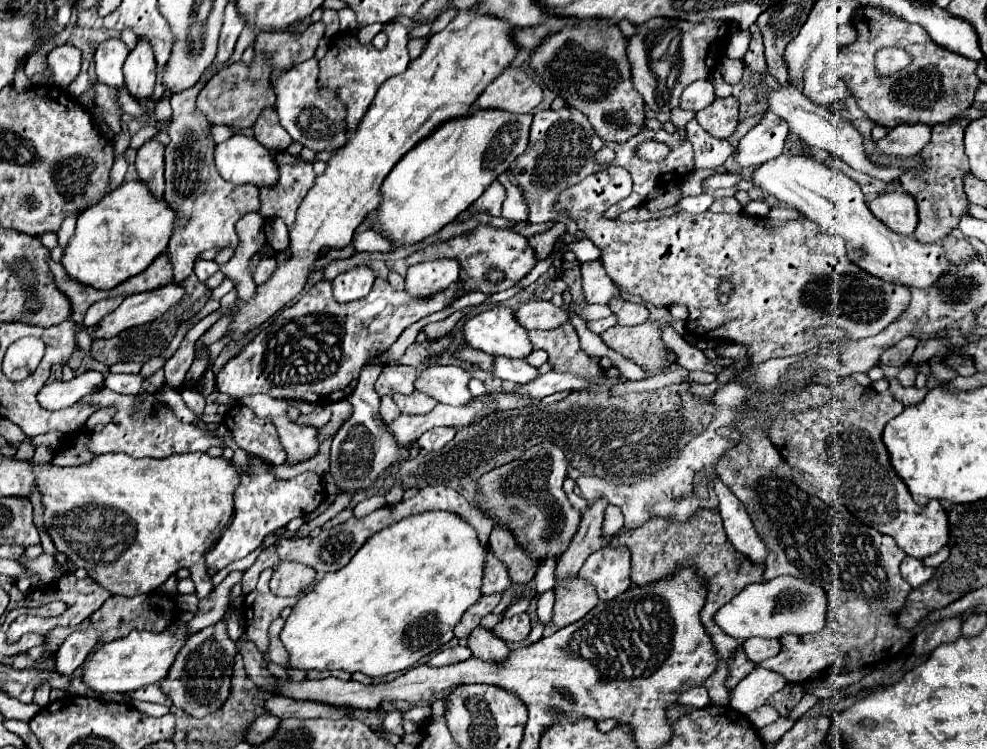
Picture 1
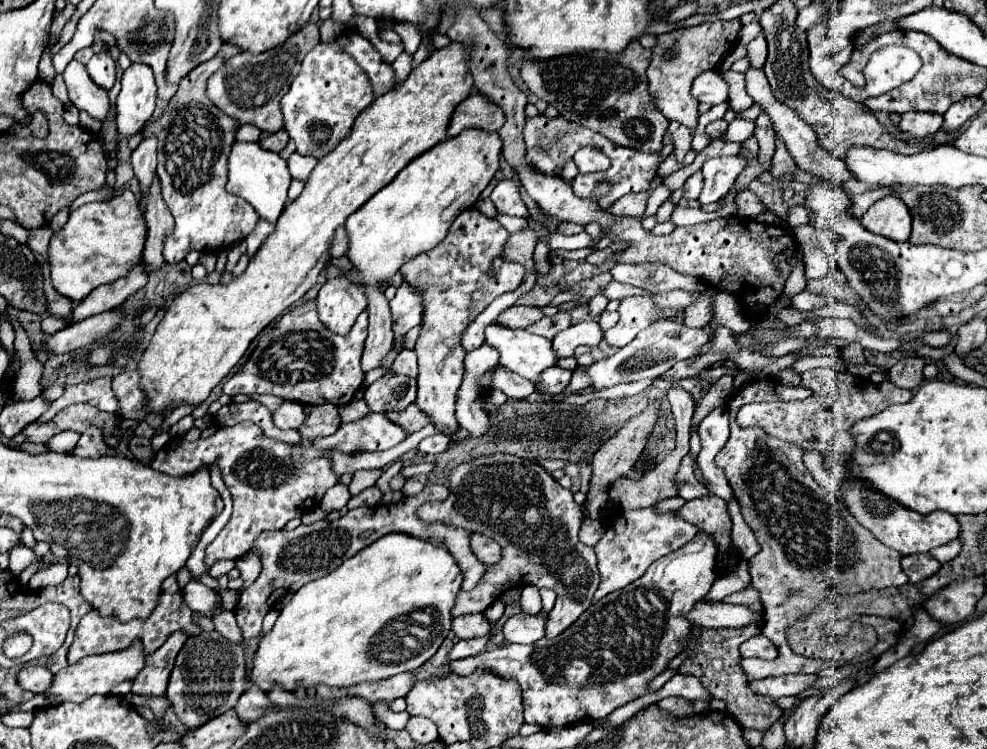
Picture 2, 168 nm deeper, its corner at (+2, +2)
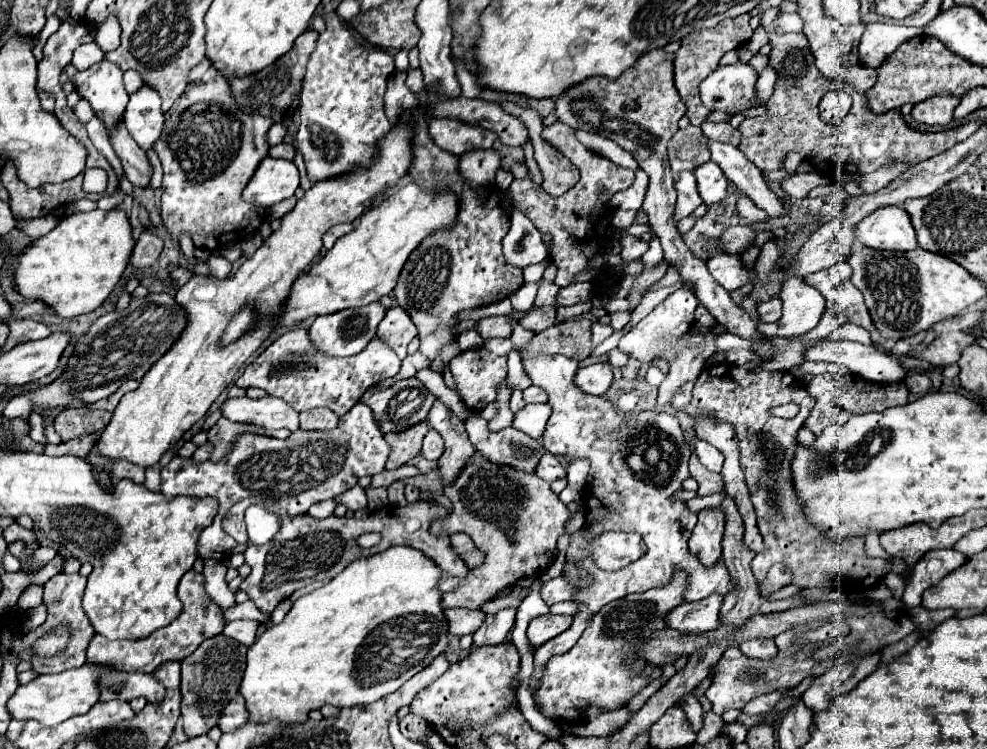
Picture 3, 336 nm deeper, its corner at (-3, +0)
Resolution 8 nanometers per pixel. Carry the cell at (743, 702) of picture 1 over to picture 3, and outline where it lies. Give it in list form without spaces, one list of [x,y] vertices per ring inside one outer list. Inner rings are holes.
[[[768,692],[766,696],[756,696],[754,700],[750,700],[750,704],[744,706],[744,712],[748,714],[762,714],[762,712],[768,712],[770,708],[774,708],[774,704],[786,696],[788,692]]]

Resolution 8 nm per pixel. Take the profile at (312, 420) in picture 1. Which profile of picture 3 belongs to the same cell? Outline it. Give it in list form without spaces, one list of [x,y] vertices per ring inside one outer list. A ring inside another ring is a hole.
[[[248,396],[226,400],[222,404],[222,416],[234,422],[250,422],[264,428],[288,428],[298,430],[298,412],[290,408],[284,400],[266,396],[252,400]]]

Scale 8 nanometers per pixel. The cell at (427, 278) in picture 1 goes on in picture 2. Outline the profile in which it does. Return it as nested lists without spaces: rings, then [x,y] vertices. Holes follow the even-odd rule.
[[[403,282],[397,290],[395,298],[389,302],[391,318],[393,318],[393,336],[395,336],[395,350],[401,352],[401,338],[413,328],[421,324],[423,318],[423,302],[421,296],[411,292],[411,288]]]

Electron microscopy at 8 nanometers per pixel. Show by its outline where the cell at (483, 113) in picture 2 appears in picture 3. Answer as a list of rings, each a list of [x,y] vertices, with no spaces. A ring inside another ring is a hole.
[[[432,118],[430,120],[430,136],[432,140],[452,154],[462,154],[472,146],[490,148],[498,136],[494,132],[486,132],[476,124],[458,124],[458,120]]]

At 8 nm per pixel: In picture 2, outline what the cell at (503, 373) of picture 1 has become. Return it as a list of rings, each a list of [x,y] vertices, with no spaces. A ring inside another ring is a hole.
[[[559,366],[545,370],[545,374],[541,374],[541,390],[549,392],[551,396],[563,394],[571,382],[571,374],[571,370],[563,370]]]

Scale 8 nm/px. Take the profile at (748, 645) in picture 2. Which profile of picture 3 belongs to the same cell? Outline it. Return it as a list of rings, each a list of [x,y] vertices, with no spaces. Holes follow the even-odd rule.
[[[758,638],[758,640],[750,640],[740,644],[740,650],[744,656],[748,658],[760,658],[760,660],[774,660],[774,656],[778,654],[776,644],[772,638]]]

